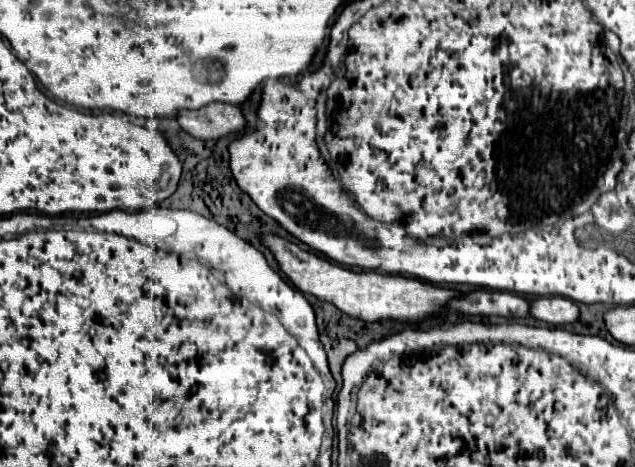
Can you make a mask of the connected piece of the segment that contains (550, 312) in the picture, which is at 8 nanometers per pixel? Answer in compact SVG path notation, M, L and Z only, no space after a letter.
M552 296L552 298L536 298L536 300L532 300L532 316L536 320L546 322L546 324L558 326L558 324L576 322L580 318L580 310L572 300Z

